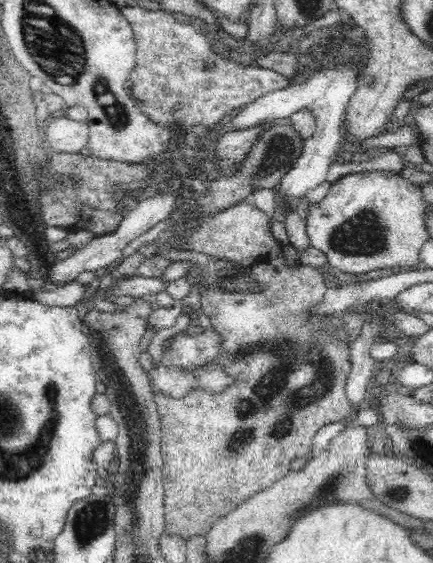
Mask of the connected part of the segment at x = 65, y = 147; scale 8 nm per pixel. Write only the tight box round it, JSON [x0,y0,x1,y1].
[43,116,90,153]

